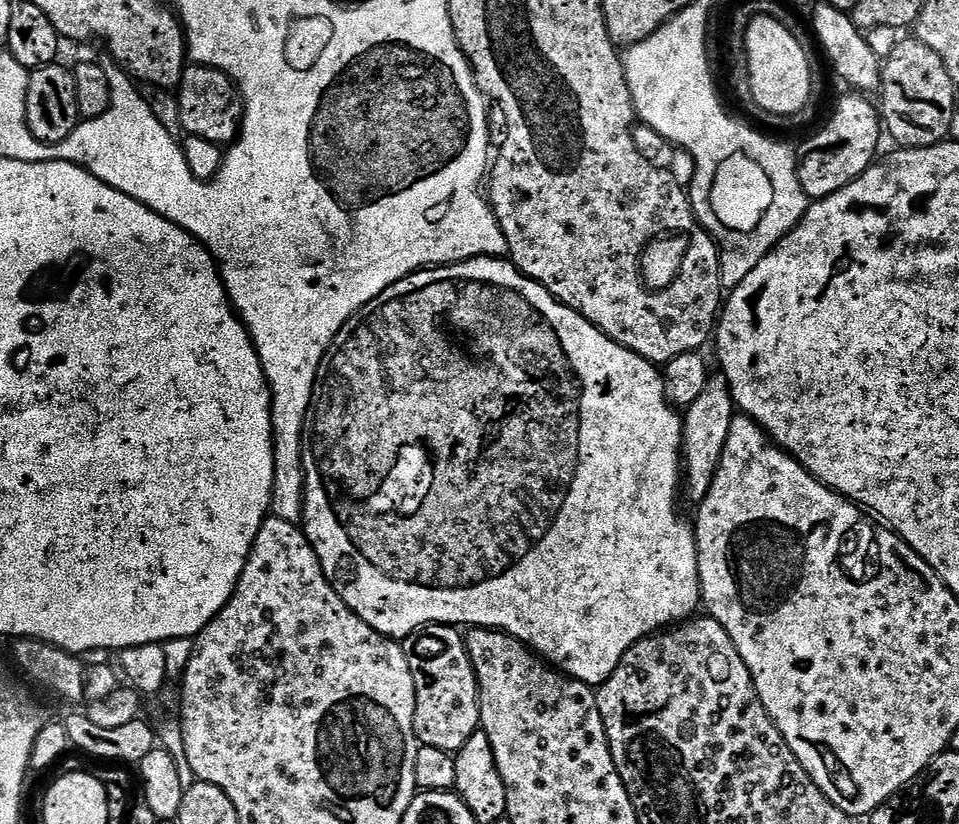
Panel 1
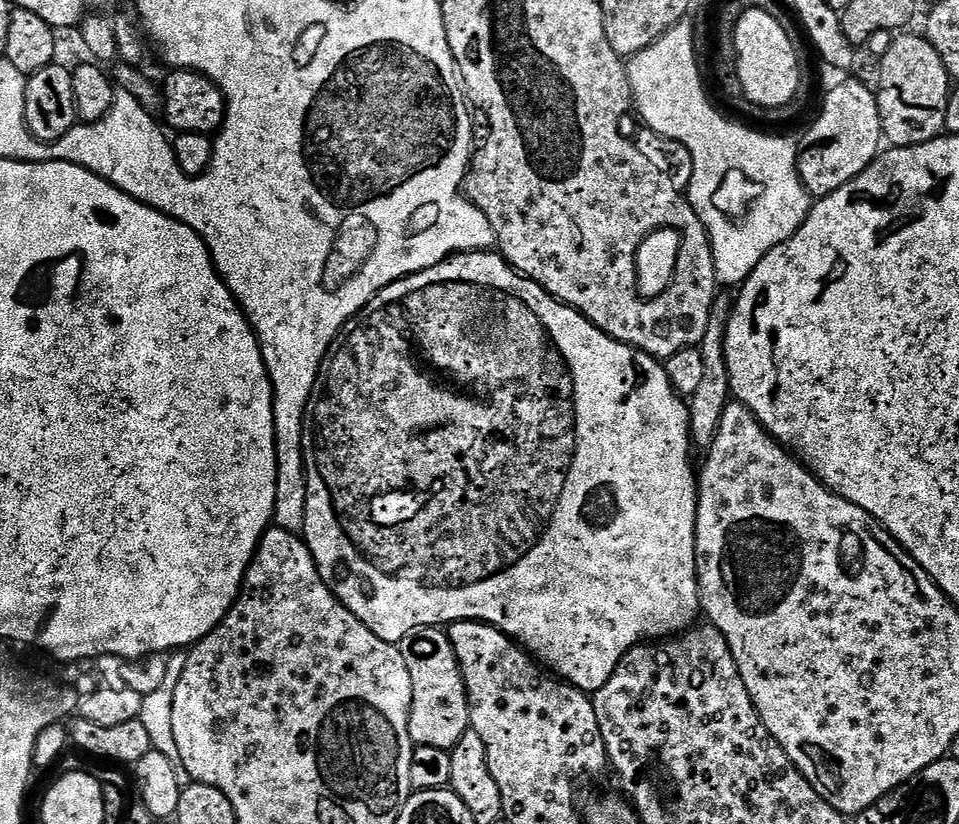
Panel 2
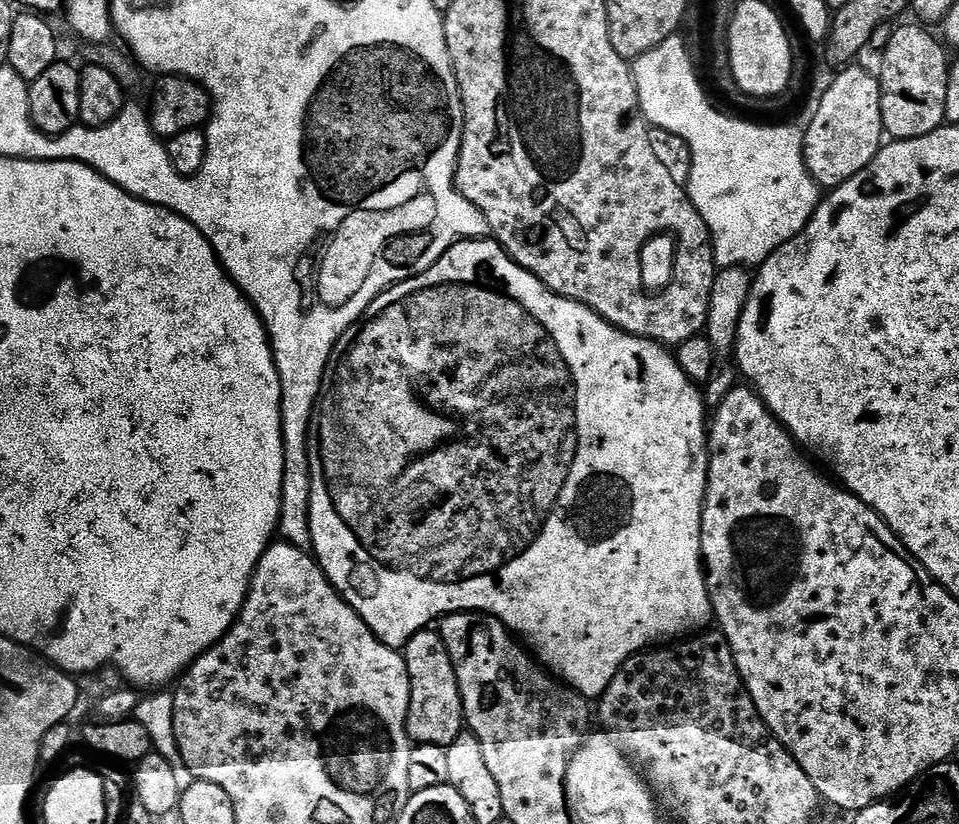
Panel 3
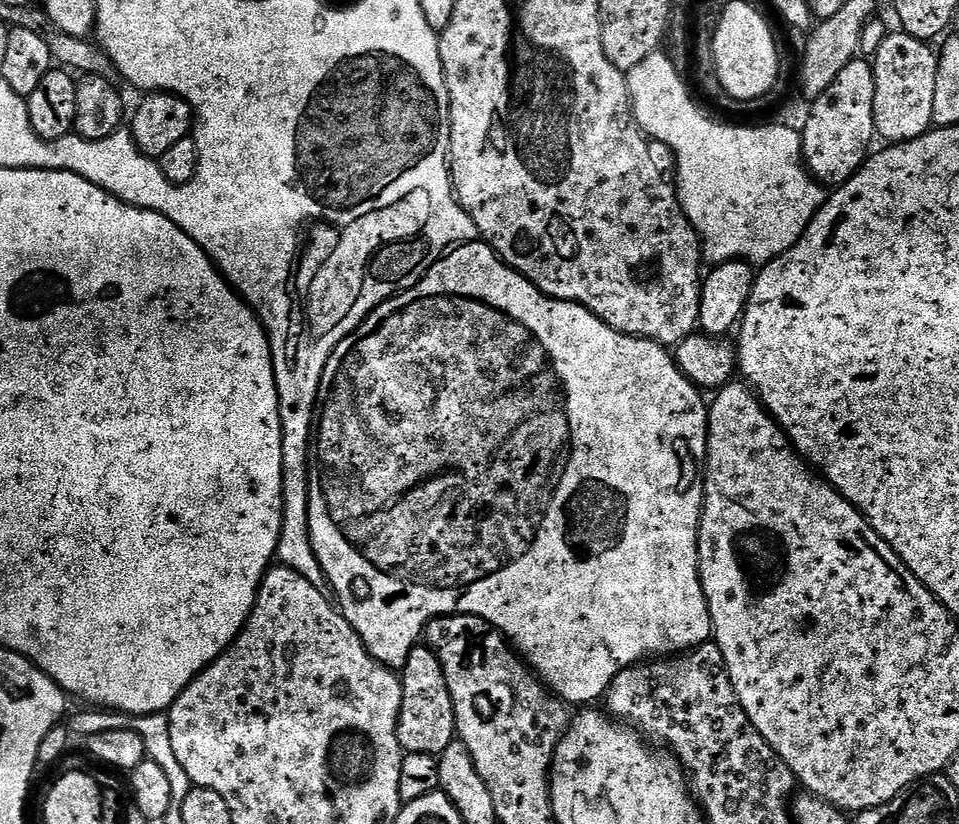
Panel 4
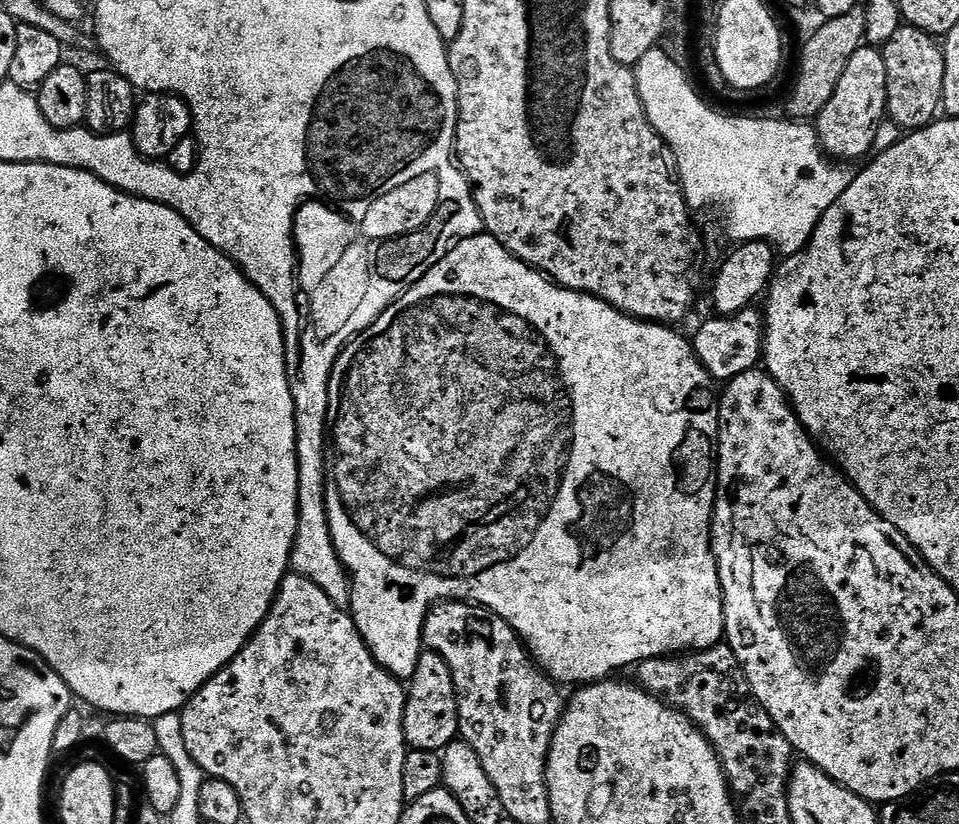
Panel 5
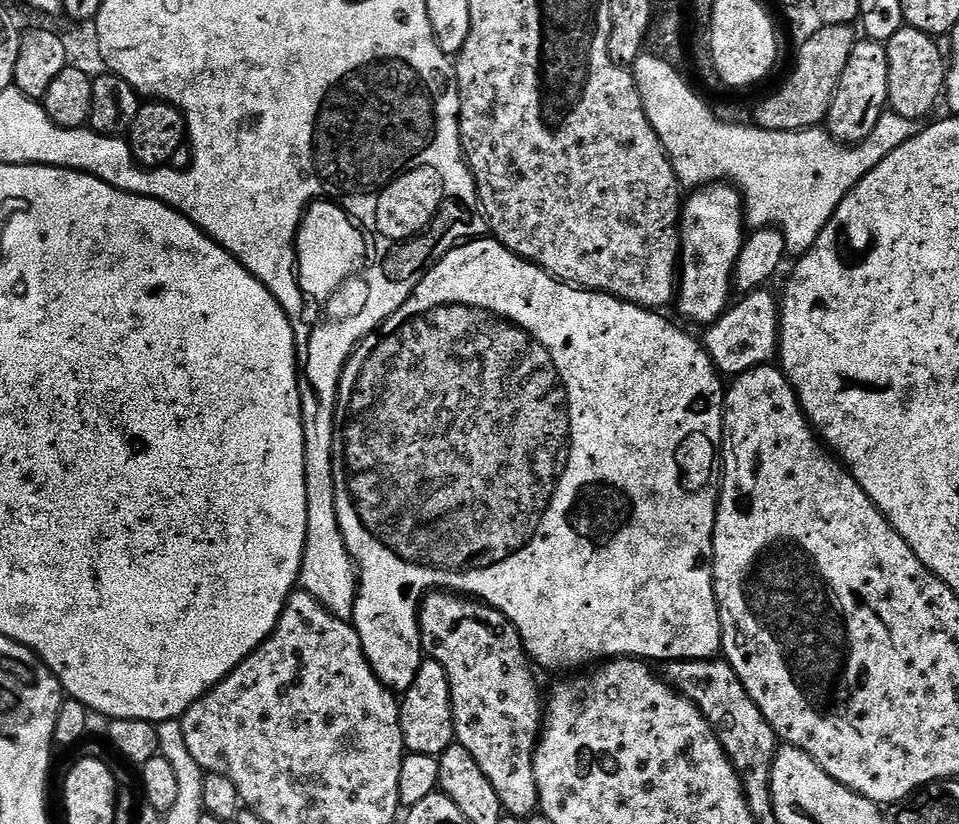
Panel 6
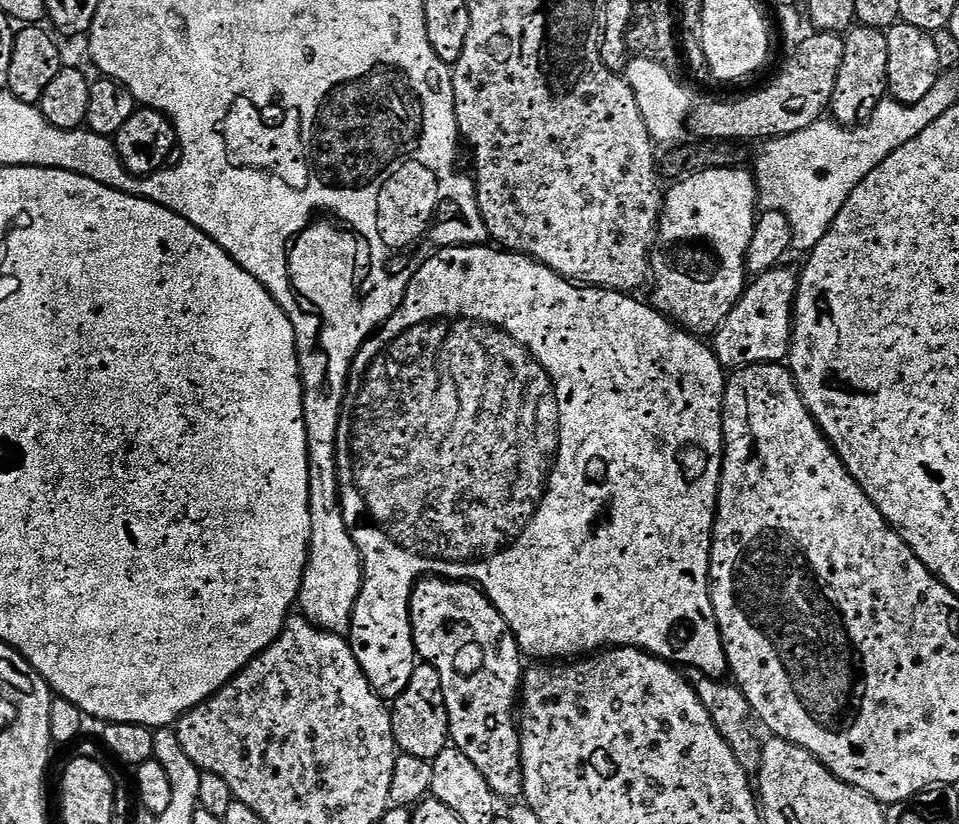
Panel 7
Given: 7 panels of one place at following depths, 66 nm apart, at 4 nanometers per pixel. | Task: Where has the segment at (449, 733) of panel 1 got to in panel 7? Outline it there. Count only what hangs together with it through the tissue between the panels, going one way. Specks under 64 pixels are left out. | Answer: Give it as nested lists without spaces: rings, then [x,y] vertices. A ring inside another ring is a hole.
[[[423,662],[417,663],[414,678],[410,678],[410,686],[406,686],[406,690],[402,690],[402,694],[391,705],[390,711],[396,747],[403,755],[433,761],[438,754],[442,754],[444,748],[449,747],[448,721],[450,717],[448,715],[448,704],[444,700],[442,678],[438,678],[438,670],[434,665]]]

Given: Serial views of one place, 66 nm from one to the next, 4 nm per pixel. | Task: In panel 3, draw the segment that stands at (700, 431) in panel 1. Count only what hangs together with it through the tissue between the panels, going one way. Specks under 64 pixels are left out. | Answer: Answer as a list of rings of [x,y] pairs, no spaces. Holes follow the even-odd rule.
[[[747,267],[722,268],[717,271],[714,290],[710,294],[710,310],[708,311],[708,327],[706,329],[706,339],[710,342],[715,360],[712,366],[712,374],[706,381],[708,389],[705,387],[702,392],[709,405],[720,404],[722,398],[726,398],[726,394],[730,394],[730,390],[737,387],[738,372],[730,361],[736,351],[738,326],[742,318],[742,310],[750,298],[753,279],[753,273]]]

